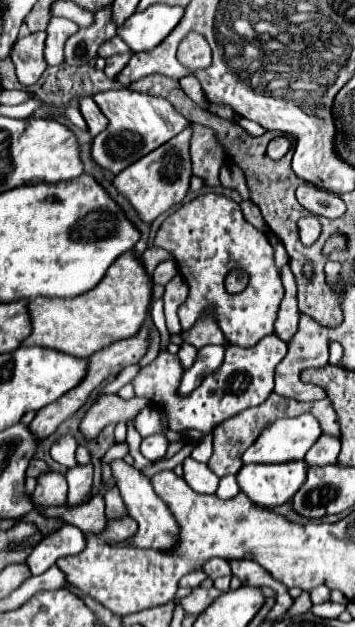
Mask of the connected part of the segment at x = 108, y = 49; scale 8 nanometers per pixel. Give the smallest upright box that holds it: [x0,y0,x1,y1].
[98,36,130,58]

